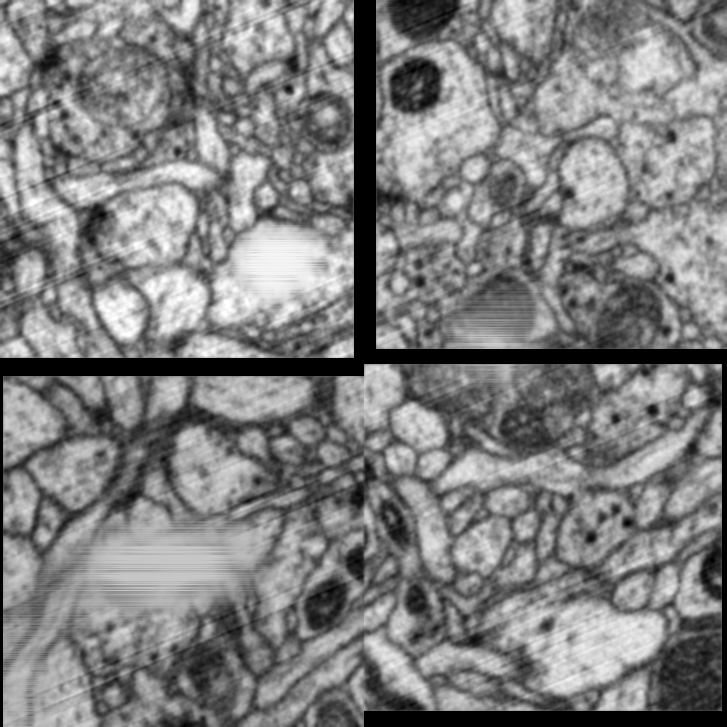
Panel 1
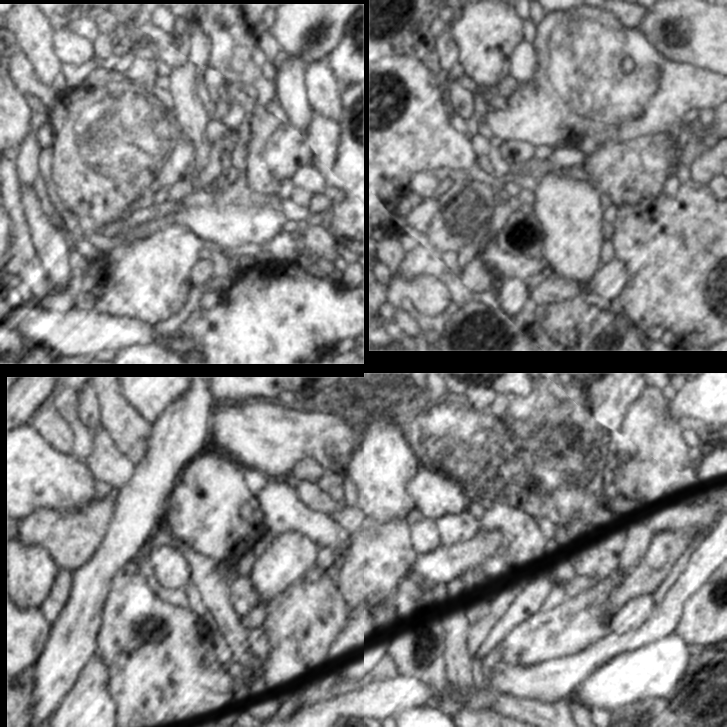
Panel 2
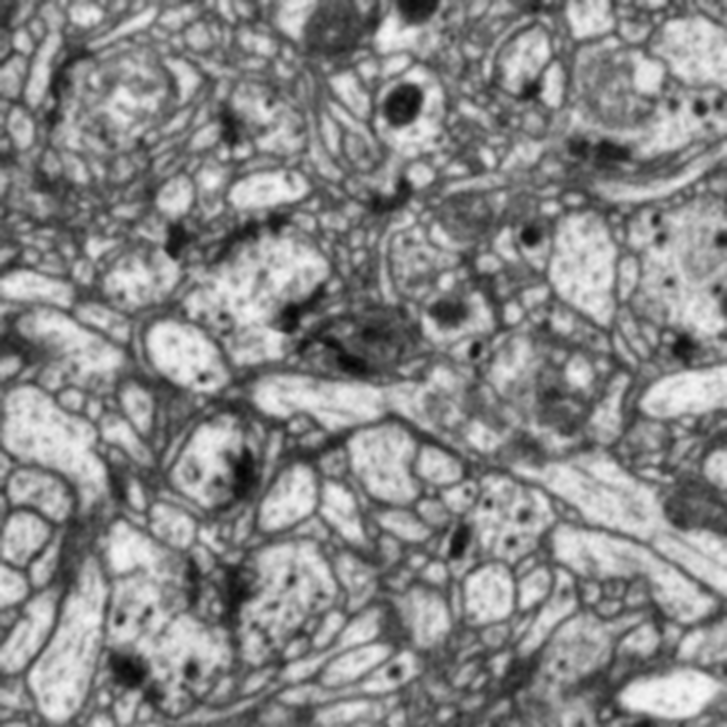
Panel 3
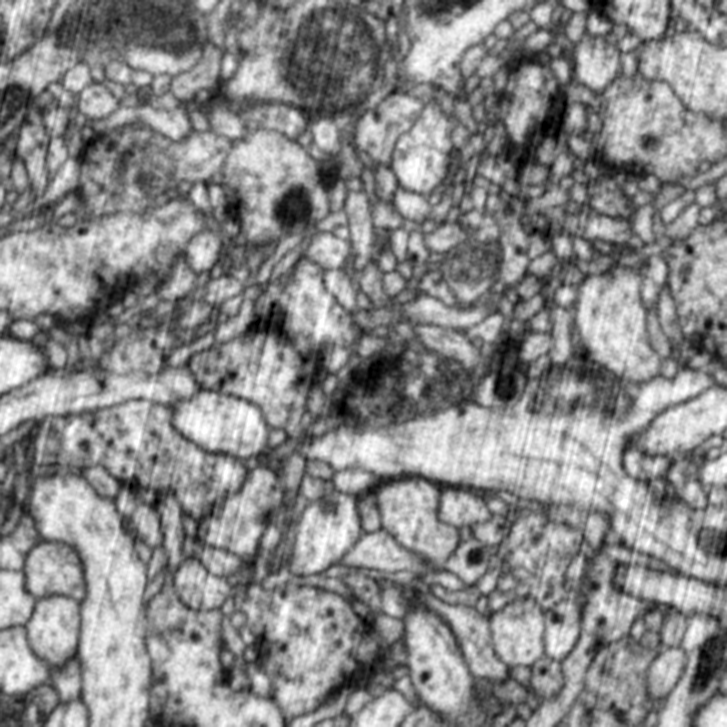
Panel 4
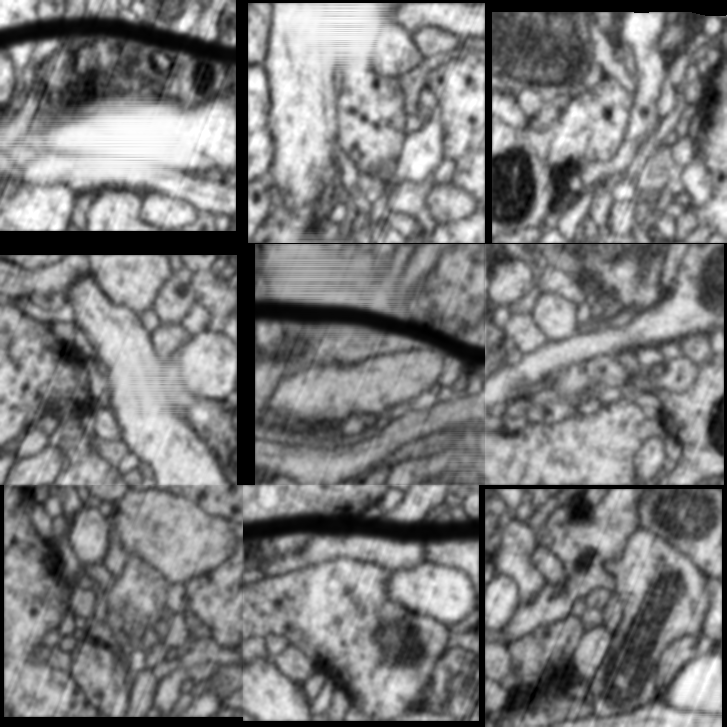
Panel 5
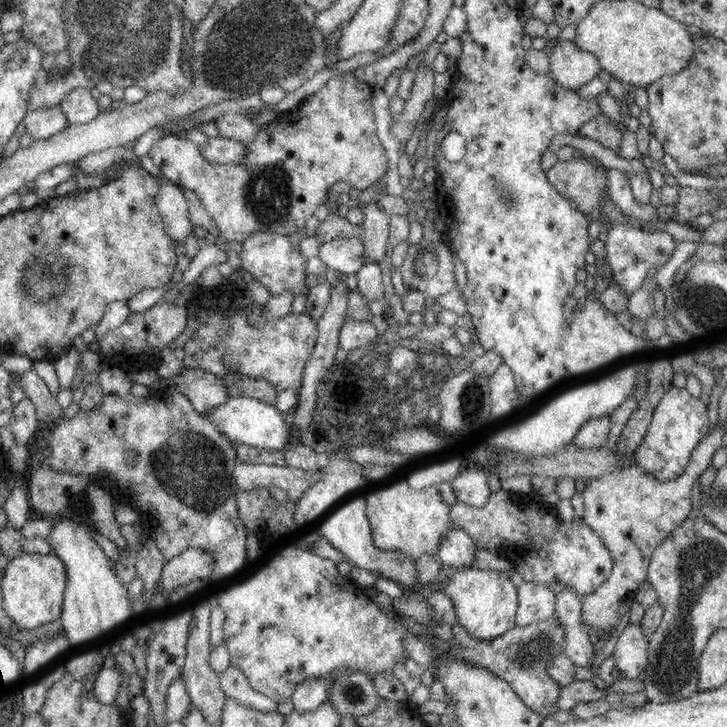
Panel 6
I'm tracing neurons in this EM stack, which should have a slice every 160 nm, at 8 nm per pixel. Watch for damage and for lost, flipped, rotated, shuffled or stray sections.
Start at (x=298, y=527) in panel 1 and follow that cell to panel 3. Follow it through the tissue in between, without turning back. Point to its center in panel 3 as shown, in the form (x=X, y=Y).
(x=280, y=585)

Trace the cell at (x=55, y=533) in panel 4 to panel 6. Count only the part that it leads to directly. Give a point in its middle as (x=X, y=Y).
(x=97, y=608)

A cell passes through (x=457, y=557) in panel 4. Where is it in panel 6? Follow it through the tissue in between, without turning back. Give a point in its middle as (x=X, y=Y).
(x=457, y=549)

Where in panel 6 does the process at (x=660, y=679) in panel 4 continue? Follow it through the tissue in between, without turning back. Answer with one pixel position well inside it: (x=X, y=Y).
(x=630, y=650)

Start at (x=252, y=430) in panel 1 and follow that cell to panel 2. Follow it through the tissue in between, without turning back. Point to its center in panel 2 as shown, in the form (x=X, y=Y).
(x=284, y=512)

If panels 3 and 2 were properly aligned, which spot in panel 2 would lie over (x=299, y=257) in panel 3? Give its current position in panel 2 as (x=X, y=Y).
(x=301, y=293)

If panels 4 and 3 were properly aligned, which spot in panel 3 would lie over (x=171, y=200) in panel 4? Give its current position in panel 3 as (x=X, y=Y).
(x=154, y=128)

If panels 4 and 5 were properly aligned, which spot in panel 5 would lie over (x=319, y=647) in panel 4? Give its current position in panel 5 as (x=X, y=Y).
(x=18, y=369)

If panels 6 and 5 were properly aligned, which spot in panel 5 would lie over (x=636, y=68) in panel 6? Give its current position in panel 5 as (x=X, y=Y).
(x=155, y=555)

